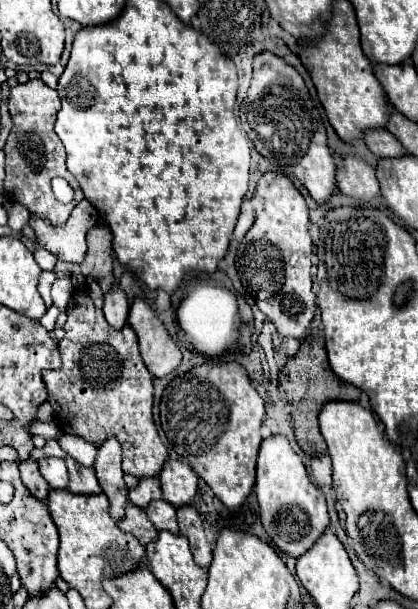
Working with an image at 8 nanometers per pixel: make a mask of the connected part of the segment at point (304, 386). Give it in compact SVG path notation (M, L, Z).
M320 335L308 337L300 345L298 353L288 357L286 365L280 369L280 385L284 387L284 391L288 395L288 403L292 405L292 419L294 419L294 431L296 431L298 445L310 457L324 455L326 453L326 441L318 429L318 411L328 401L360 401L362 391L350 383L344 383L342 379L338 379L334 375L334 371L328 365L324 339Z

